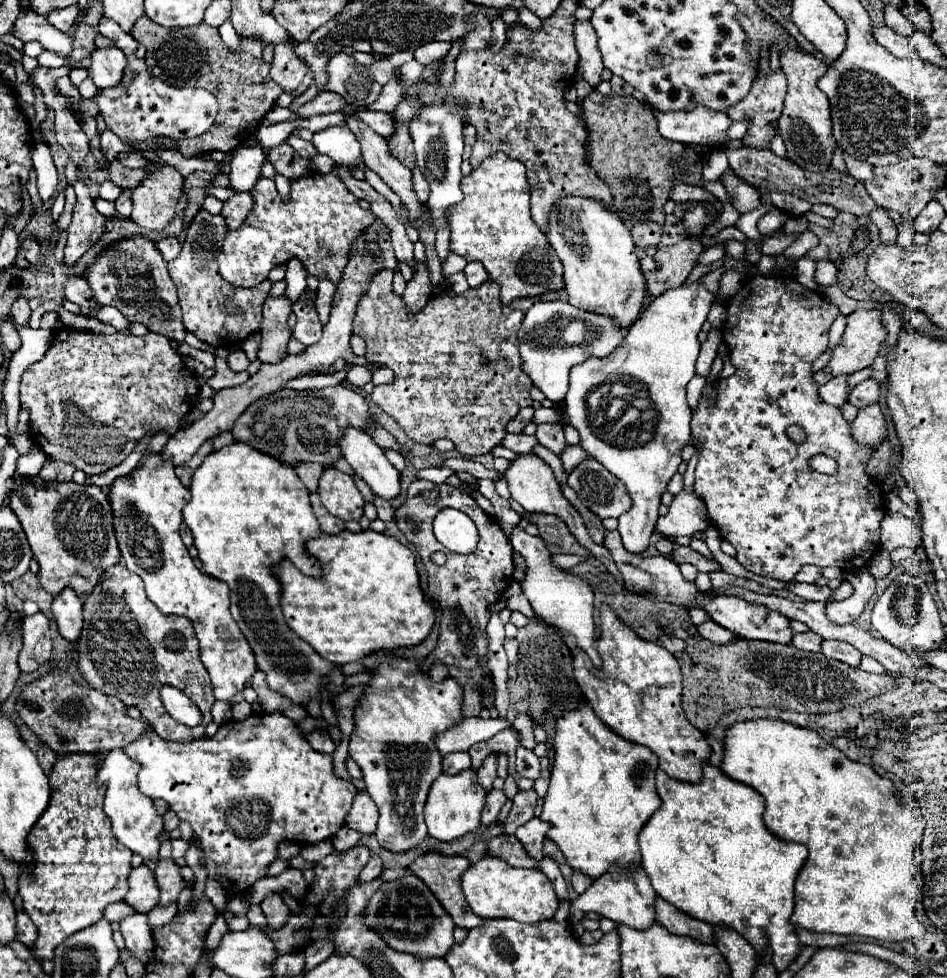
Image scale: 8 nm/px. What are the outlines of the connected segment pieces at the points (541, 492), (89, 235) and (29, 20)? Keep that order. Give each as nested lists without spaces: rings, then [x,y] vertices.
[[[518,455],[514,461],[510,461],[510,467],[504,471],[504,479],[508,481],[508,487],[510,487],[510,493],[512,493],[512,499],[514,499],[514,501],[518,501],[528,513],[552,513],[552,515],[560,517],[560,519],[570,527],[570,531],[574,533],[574,537],[576,537],[582,545],[586,545],[586,549],[590,549],[590,551],[594,553],[594,557],[598,557],[598,559],[606,565],[606,569],[616,577],[616,581],[626,589],[626,585],[624,585],[624,581],[622,581],[622,573],[620,573],[618,567],[614,565],[614,559],[612,559],[610,551],[608,551],[604,545],[598,545],[598,543],[594,543],[594,541],[590,539],[590,535],[588,535],[588,531],[586,531],[586,527],[584,527],[584,521],[582,521],[580,513],[578,513],[578,511],[572,507],[572,503],[562,495],[562,489],[560,489],[558,481],[554,479],[554,473],[552,473],[552,469],[550,469],[548,463],[544,463],[538,455]]]
[[[78,179],[72,187],[78,195],[78,201],[74,207],[74,217],[68,227],[68,241],[64,247],[64,261],[68,265],[74,265],[82,257],[82,253],[94,241],[100,239],[100,235],[106,227],[106,221],[108,221],[94,207],[94,199],[90,197],[90,187],[84,179]]]
[[[26,11],[16,19],[16,29],[14,35],[22,39],[24,43],[28,41],[38,41],[46,51],[52,51],[54,55],[60,57],[70,57],[74,49],[74,41],[68,33],[58,31],[54,25],[48,23],[44,15],[38,15],[34,11]]]

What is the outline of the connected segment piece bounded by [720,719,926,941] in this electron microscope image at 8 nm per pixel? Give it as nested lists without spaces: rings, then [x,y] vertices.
[[[758,719],[758,721],[744,721],[726,731],[726,741],[724,741],[724,753],[726,757],[722,759],[722,771],[728,773],[728,777],[748,783],[754,787],[764,799],[766,799],[766,811],[764,811],[764,823],[772,835],[776,835],[782,841],[792,841],[792,843],[802,843],[808,849],[808,861],[804,863],[802,871],[796,877],[796,895],[794,895],[794,913],[790,917],[790,923],[796,927],[804,927],[808,931],[816,933],[838,933],[838,935],[858,935],[858,937],[870,937],[878,941],[906,941],[906,939],[918,939],[922,937],[922,931],[926,929],[918,917],[916,917],[916,893],[922,887],[922,875],[918,865],[912,859],[912,851],[920,847],[922,835],[924,835],[924,823],[918,819],[912,811],[904,809],[898,805],[894,797],[894,785],[890,779],[880,777],[870,765],[862,765],[856,761],[850,761],[842,751],[836,747],[828,745],[822,741],[816,731],[802,729],[790,723],[782,721],[770,721],[770,719]]]

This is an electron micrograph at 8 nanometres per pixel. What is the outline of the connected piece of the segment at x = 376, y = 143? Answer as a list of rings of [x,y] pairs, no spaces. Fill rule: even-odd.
[[[346,109],[346,115],[348,115],[346,125],[352,129],[352,133],[356,135],[356,139],[360,141],[366,165],[370,169],[374,169],[382,177],[382,181],[402,199],[402,203],[410,209],[410,225],[416,227],[414,219],[420,215],[422,203],[414,197],[414,191],[412,191],[412,171],[408,167],[404,167],[402,163],[398,163],[388,153],[386,139],[382,135],[374,133],[362,121],[356,121],[352,117],[352,113],[354,113],[352,109]]]

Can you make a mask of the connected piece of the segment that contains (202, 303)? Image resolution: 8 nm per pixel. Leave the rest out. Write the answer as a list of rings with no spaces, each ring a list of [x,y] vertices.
[[[200,209],[188,227],[180,255],[168,263],[170,277],[178,289],[178,303],[182,307],[184,327],[212,347],[236,345],[250,333],[256,333],[260,329],[262,303],[268,297],[272,285],[270,279],[264,279],[262,285],[252,289],[234,287],[224,281],[224,277],[220,277],[216,269],[208,267],[208,253],[214,253],[214,243],[222,243],[226,233],[226,219],[222,215],[212,215],[206,209]]]

